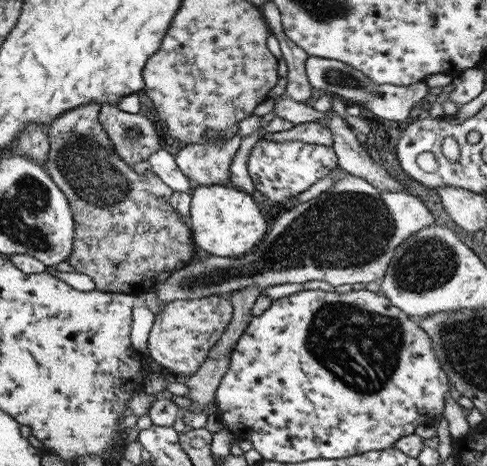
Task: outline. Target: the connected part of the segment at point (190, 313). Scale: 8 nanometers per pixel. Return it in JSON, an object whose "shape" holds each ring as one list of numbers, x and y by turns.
{"shape":[[210,295,170,301,154,316,146,341,149,357,161,365,164,373,192,376,205,361,231,316,232,307,227,296]]}

